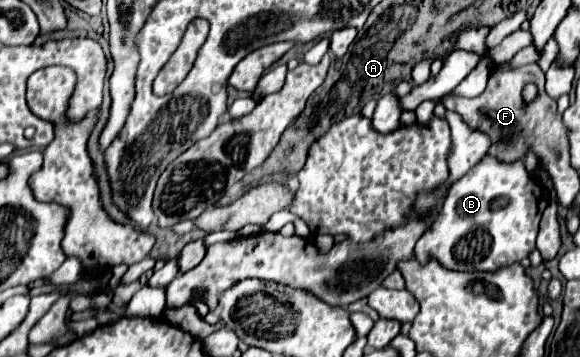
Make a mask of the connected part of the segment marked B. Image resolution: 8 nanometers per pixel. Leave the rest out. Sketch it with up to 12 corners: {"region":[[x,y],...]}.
{"region":[[482,158],[416,242],[420,266],[494,272],[536,248],[540,188]]}

